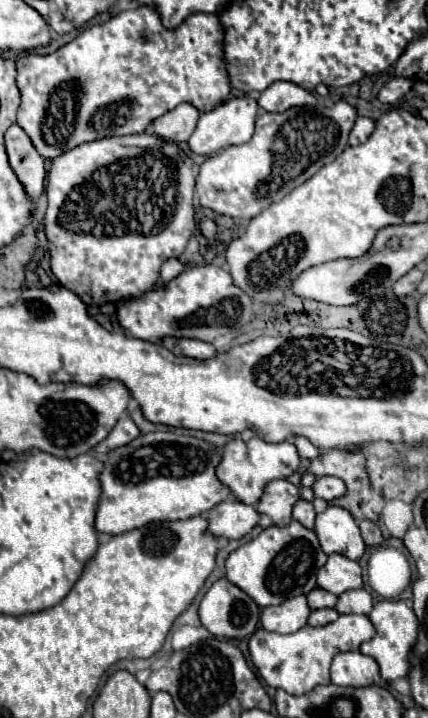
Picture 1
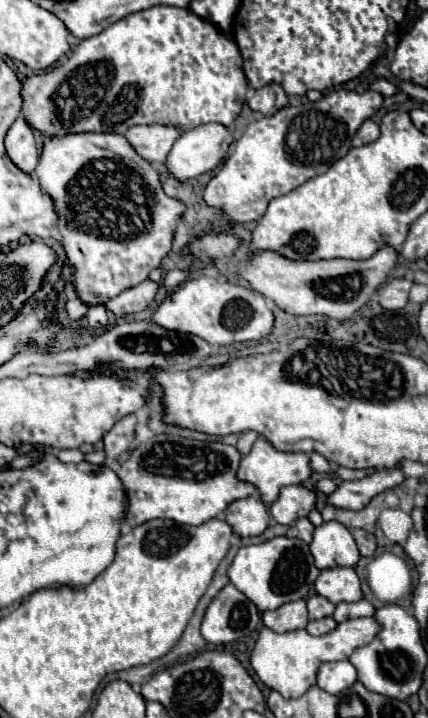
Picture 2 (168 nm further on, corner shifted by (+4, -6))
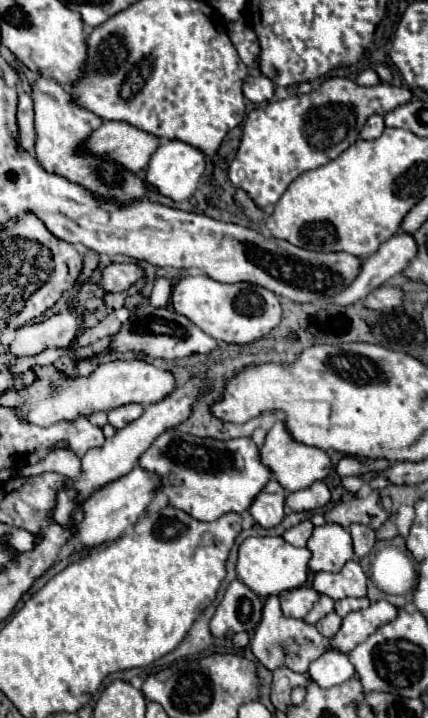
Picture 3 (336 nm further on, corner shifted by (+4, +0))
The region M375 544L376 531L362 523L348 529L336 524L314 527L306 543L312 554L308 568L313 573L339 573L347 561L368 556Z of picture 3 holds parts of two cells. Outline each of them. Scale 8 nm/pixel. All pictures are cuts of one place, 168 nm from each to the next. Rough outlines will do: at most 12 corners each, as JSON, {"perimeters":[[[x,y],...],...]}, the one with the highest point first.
{"perimeters":[[[362,523],[348,530],[356,559],[368,556],[376,544],[376,531]],[[314,527],[306,546],[313,573],[339,573],[356,559],[349,530]]]}

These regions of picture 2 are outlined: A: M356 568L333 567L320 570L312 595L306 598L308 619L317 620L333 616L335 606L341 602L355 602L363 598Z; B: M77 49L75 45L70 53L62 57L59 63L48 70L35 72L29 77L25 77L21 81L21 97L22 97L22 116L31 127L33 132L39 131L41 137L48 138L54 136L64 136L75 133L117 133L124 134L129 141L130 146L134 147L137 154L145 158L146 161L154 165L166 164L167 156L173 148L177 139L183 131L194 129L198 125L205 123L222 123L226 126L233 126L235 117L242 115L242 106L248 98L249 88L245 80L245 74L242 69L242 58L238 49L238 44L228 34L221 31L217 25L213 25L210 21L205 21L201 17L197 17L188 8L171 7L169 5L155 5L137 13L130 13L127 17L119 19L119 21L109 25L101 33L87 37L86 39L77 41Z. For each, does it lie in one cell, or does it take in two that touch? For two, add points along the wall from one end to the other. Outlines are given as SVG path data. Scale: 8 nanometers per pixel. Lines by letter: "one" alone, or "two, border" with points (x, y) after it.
A: two, border (313, 593), (320, 594), (335, 604)
B: two, border (181, 132), (173, 124), (153, 123), (131, 126), (124, 134)

